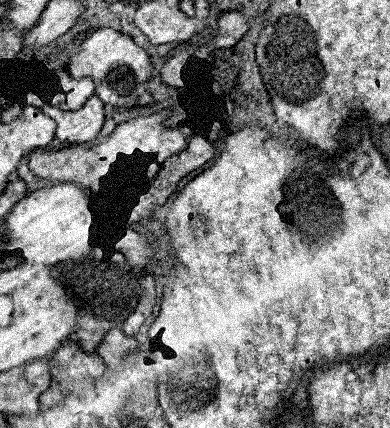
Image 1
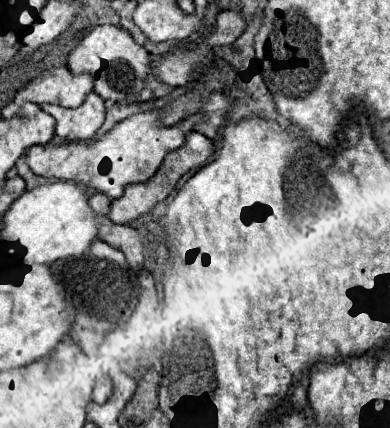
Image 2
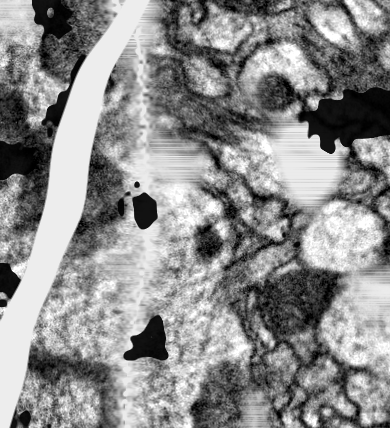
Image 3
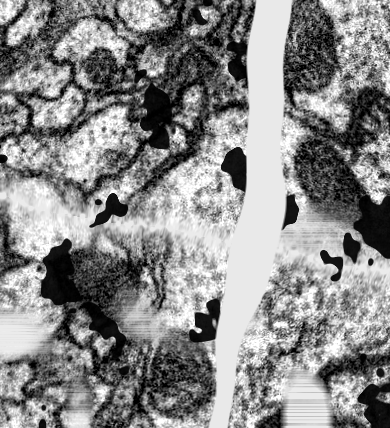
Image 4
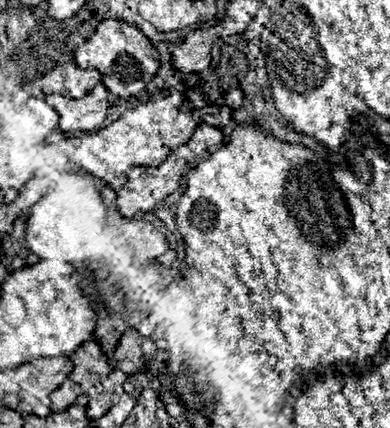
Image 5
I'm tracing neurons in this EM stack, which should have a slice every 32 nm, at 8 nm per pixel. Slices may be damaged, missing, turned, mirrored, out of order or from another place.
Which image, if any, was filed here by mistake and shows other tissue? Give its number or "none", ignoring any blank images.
none

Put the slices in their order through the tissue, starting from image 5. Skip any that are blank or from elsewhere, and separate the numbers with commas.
5, 3, 1, 2, 4

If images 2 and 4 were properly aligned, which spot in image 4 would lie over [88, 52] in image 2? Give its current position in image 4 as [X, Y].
[73, 44]

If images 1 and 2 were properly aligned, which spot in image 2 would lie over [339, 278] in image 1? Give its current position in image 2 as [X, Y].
[340, 281]

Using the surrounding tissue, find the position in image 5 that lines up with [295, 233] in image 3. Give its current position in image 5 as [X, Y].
[107, 207]

